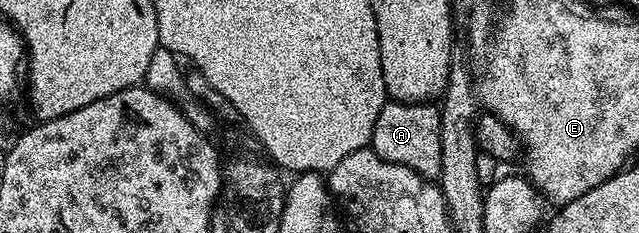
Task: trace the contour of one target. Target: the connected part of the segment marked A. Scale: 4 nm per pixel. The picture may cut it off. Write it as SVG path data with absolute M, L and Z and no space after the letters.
M388 102L373 126L372 152L394 164L409 166L417 174L437 178L441 174L441 122L439 108L431 102Z

